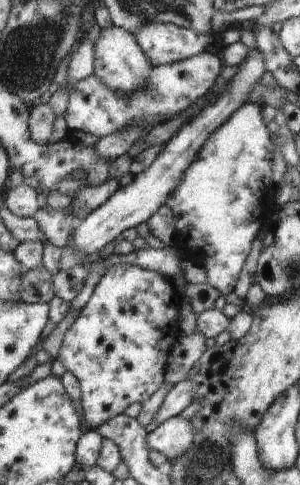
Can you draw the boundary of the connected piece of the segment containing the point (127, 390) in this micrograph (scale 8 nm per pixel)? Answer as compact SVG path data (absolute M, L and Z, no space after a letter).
M118 263L108 265L98 281L90 300L64 336L57 354L64 368L72 372L80 383L83 422L97 428L111 418L124 413L134 402L149 399L166 378L165 370L172 343L180 336L180 295L159 272L138 265Z

